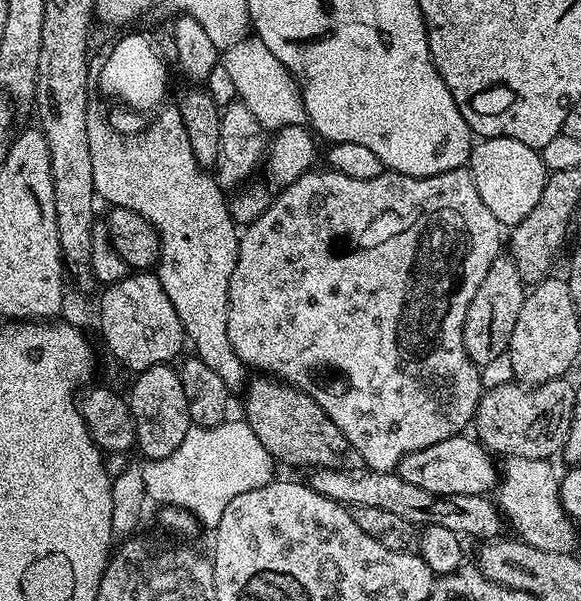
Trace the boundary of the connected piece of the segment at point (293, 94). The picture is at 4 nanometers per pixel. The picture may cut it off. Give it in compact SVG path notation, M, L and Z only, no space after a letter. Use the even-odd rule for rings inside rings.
M247 35L239 43L224 50L223 64L227 75L231 75L235 83L237 100L242 101L247 111L255 115L255 119L259 119L266 131L306 124L305 108L297 80L287 67L283 67L283 63L279 63L279 59L275 59L275 55L271 55L267 43L260 41L256 35Z

